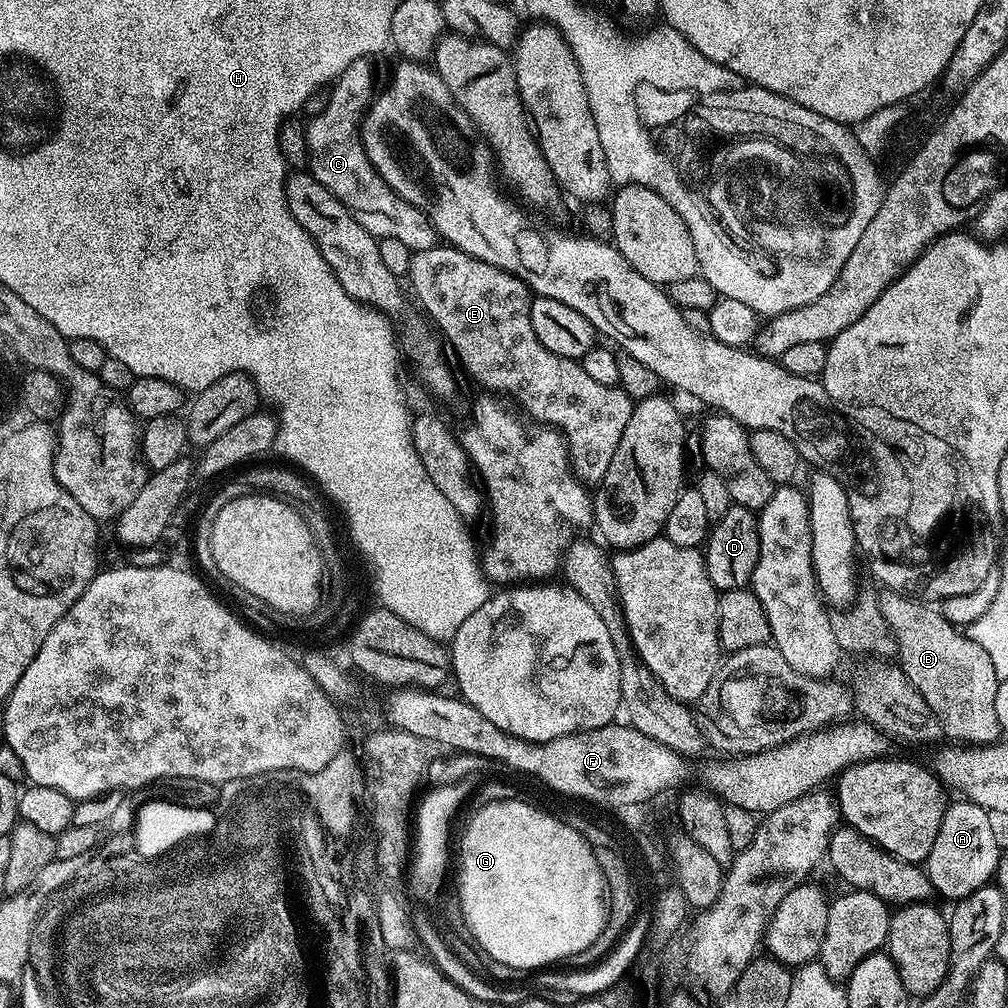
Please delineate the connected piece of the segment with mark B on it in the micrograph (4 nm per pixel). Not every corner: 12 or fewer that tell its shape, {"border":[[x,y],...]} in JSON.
{"border":[[884,590],[899,668],[943,735],[991,746],[1001,680],[939,607]]}

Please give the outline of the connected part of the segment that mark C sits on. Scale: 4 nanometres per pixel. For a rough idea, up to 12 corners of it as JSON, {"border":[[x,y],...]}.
{"border":[[367,59],[342,70],[307,121],[312,177],[372,236],[410,251],[435,228],[380,177],[360,141]]}

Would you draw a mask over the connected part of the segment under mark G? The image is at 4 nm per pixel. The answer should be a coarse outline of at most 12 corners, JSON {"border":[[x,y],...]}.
{"border":[[520,798],[460,836],[460,912],[544,968],[608,918],[586,837]]}

